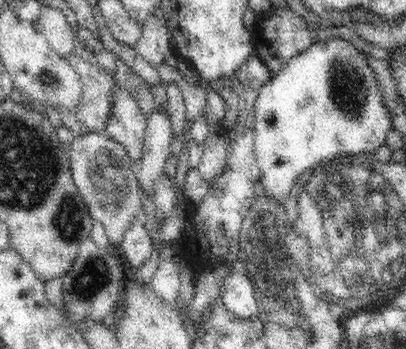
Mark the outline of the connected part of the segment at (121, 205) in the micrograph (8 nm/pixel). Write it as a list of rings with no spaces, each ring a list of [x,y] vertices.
[[[95,132],[75,136],[69,148],[72,178],[80,195],[94,220],[104,226],[110,245],[119,245],[125,228],[142,212],[136,164],[131,161],[121,144],[97,138]]]

